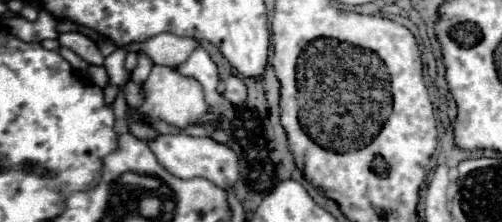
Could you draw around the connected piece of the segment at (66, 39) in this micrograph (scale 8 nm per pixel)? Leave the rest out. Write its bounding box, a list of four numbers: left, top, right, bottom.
[59,32,103,66]

